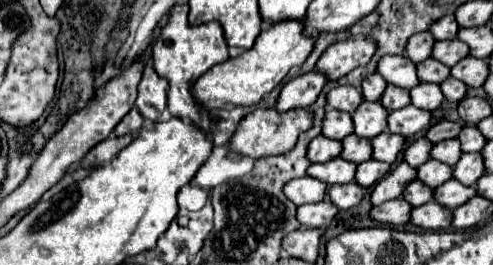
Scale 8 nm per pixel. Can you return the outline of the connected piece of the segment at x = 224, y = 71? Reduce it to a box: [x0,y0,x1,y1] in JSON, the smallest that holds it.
[192,21,314,109]

